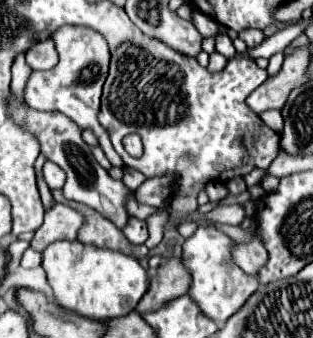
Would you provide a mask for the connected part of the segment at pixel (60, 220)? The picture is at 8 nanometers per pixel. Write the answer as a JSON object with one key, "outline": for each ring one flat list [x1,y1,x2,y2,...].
{"outline":[[55,202,55,206,45,214,43,226,35,232,31,240,33,250,43,252,51,242,57,242,57,240,77,240,77,234,83,222,85,218,77,210]]}

